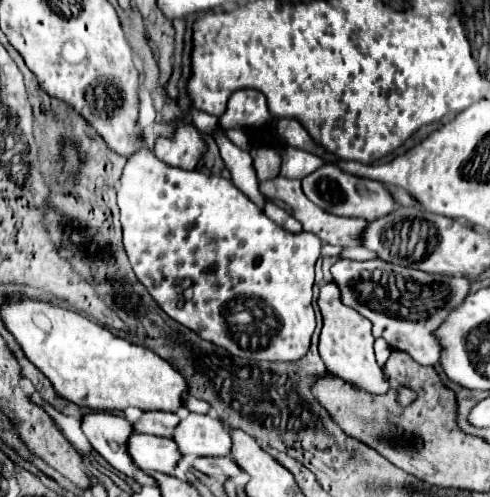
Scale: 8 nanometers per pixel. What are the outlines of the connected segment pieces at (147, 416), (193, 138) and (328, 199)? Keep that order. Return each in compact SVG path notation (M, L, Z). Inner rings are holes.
M151 411L143 413L135 423L133 431L137 433L149 433L149 435L159 435L159 437L171 437L173 427L179 423L177 413L165 413L165 411Z
M181 125L177 127L173 139L157 139L155 155L171 167L193 171L195 165L201 161L201 155L205 151L205 143L195 129L195 125Z
M323 165L317 171L313 171L311 175L303 177L301 183L303 183L305 197L309 201L313 201L317 207L321 207L323 211L333 213L333 215L361 217L365 221L375 221L395 209L395 201L383 183L349 175L349 173L341 171L337 165Z

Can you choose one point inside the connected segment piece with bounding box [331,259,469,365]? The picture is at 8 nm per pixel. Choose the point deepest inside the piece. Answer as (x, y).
(405, 305)

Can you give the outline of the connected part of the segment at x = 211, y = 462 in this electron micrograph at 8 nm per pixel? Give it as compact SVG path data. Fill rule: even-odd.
M199 457L193 461L193 467L219 481L241 473L241 469L235 465L235 461L231 457Z

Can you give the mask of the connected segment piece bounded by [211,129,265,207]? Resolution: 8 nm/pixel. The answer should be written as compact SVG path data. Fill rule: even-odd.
M219 129L211 137L215 139L215 143L219 147L219 153L221 153L227 169L231 171L233 185L239 191L243 191L251 201L255 201L259 207L263 207L265 205L265 197L259 193L259 181L257 181L249 151L243 151L237 145L233 145L227 139L227 135L223 131L219 131Z

